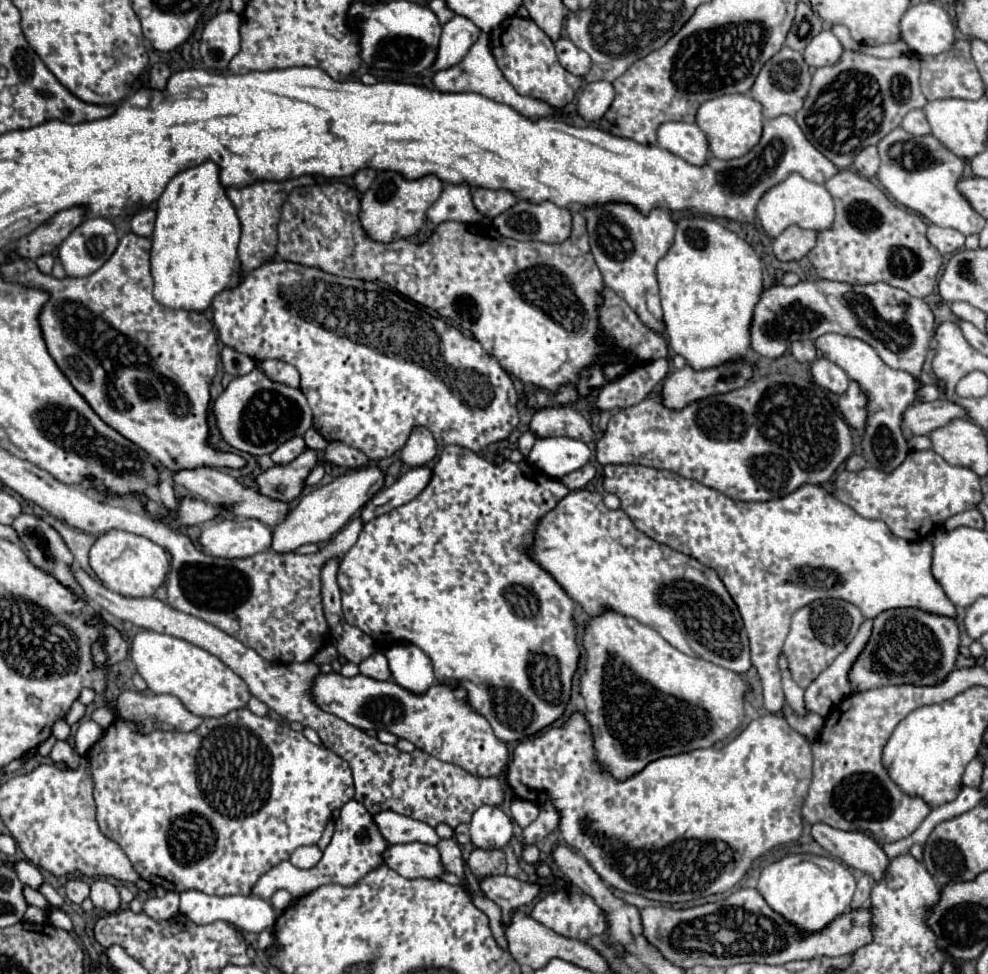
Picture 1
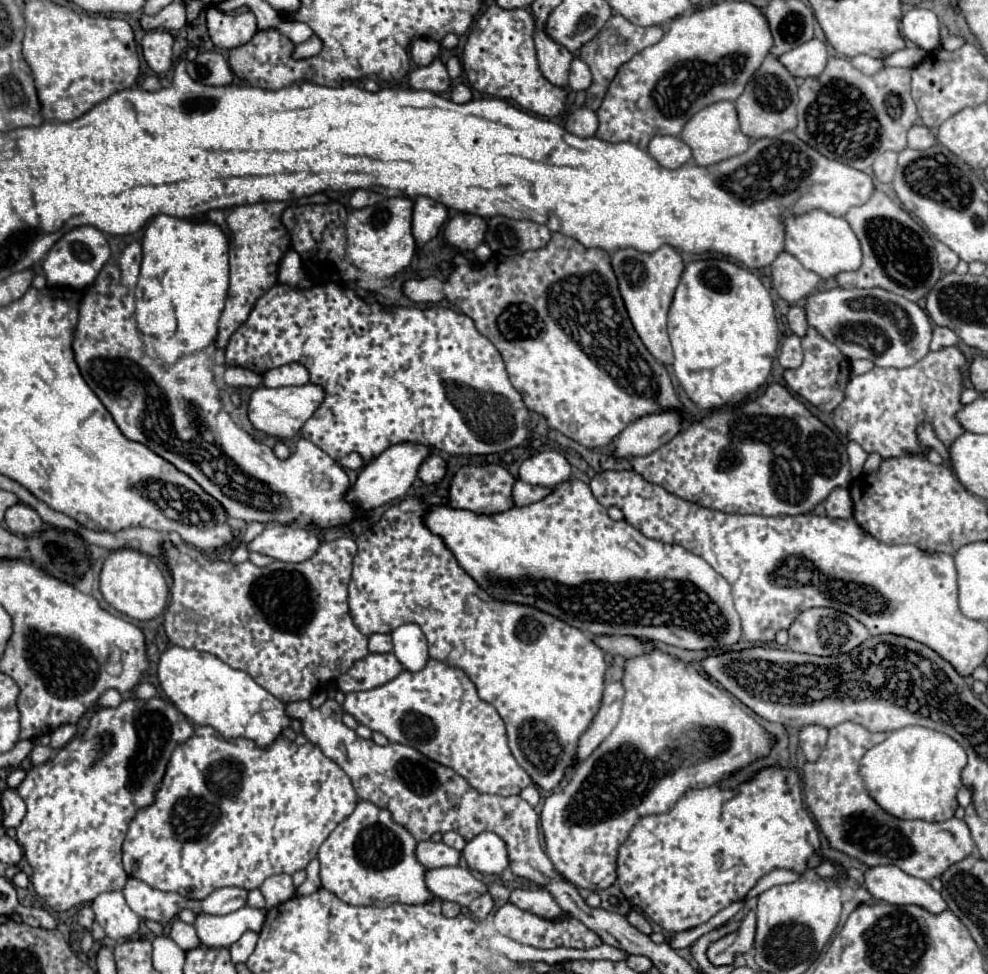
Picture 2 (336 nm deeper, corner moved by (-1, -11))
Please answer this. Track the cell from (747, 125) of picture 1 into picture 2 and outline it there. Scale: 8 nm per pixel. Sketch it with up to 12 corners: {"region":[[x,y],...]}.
{"region":[[734,103],[698,111],[680,139],[694,163],[714,165],[744,153]]}

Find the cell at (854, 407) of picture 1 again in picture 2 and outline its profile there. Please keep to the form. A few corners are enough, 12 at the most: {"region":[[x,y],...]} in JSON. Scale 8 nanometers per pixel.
{"region":[[930,351],[906,369],[856,375],[834,425],[882,459],[926,455],[930,423],[964,433],[966,355]]}

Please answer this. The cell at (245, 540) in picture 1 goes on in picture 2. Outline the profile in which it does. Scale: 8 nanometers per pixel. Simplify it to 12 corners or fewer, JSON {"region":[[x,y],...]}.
{"region":[[272,525],[250,545],[278,561],[300,563],[320,547],[318,533]]}

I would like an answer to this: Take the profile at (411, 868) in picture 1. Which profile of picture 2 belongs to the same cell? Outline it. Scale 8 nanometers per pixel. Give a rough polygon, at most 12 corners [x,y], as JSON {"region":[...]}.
{"region":[[466,867],[426,871],[428,889],[462,907],[488,893]]}

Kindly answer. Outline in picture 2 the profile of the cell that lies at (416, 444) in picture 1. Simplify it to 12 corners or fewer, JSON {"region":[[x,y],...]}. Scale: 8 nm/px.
{"region":[[440,455],[422,463],[418,477],[426,485],[446,477],[446,463]]}

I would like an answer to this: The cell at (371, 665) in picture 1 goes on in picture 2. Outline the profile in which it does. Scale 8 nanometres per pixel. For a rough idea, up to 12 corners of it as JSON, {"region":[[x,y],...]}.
{"region":[[368,653],[338,681],[342,693],[370,691],[392,681],[402,663]]}

